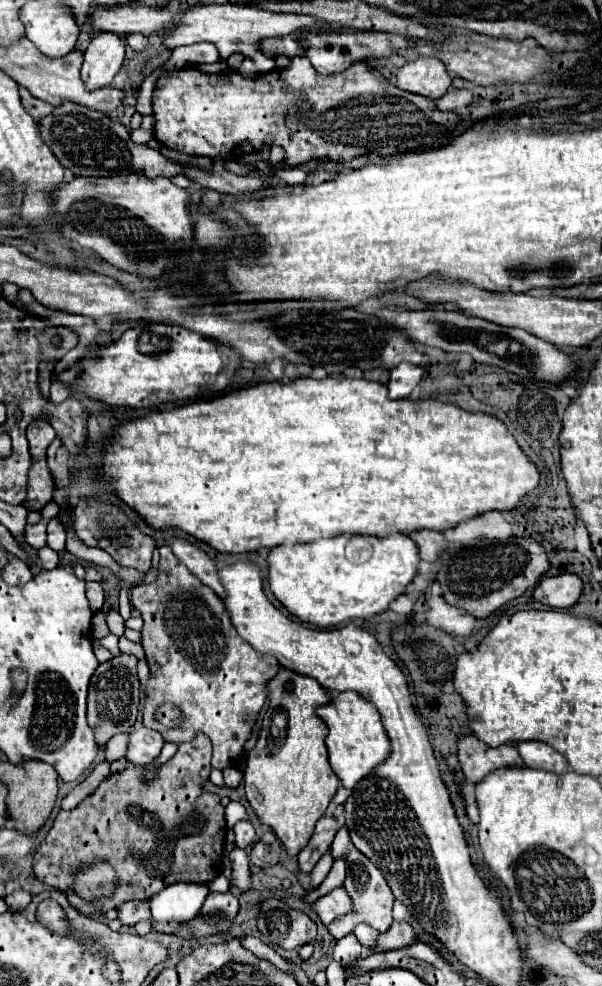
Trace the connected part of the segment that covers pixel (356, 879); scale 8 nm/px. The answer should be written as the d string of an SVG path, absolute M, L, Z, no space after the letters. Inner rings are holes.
M352 849L346 855L346 881L344 881L344 889L348 891L348 895L352 897L354 905L356 905L356 913L348 915L348 917L340 917L340 921L334 921L332 925L328 925L328 931L340 939L344 935L348 935L352 931L352 927L356 927L358 923L368 923L374 929L378 929L380 933L388 929L388 925L392 923L392 903L394 903L394 895L388 889L388 883L384 879L384 875L380 873L380 869L364 855L358 853L358 849Z

